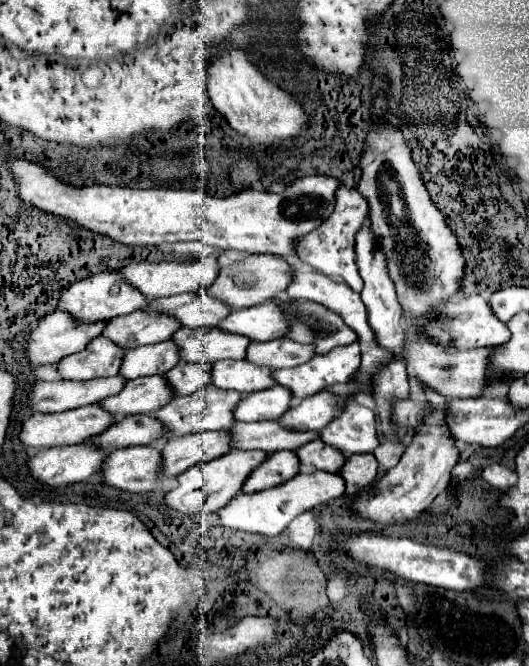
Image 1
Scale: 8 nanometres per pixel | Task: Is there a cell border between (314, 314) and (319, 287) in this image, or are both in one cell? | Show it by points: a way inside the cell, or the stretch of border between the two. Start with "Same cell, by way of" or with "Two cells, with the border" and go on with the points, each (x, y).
Two cells, with the border (291, 300), (313, 301), (314, 303), (321, 304), (322, 307), (328, 308), (331, 312), (335, 312), (349, 328), (352, 328), (357, 333), (359, 340)

